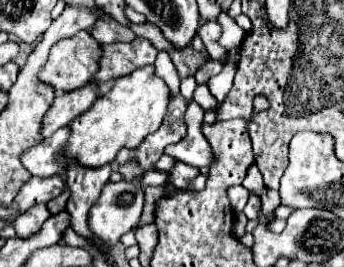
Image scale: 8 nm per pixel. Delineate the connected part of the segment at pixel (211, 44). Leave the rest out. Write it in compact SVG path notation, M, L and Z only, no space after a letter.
M203 22L197 30L197 36L203 40L207 52L211 58L223 58L225 48L219 46L219 36L221 36L221 26L217 22Z

